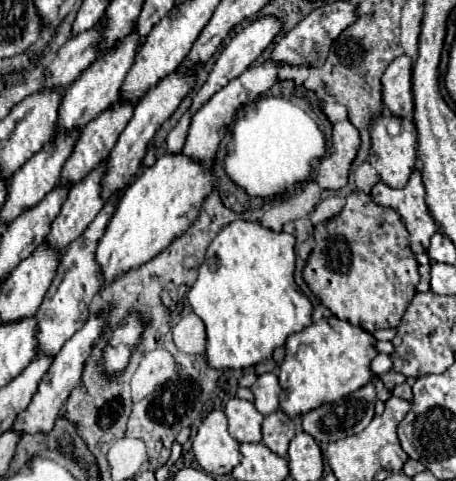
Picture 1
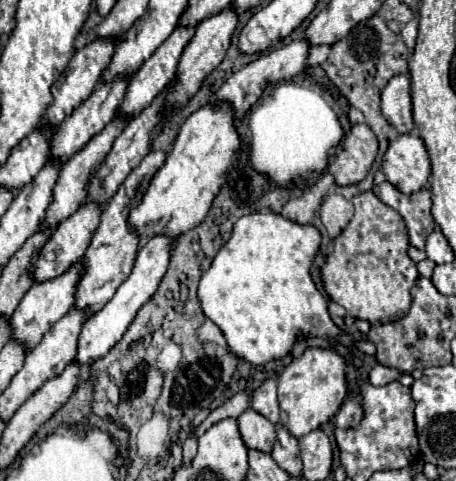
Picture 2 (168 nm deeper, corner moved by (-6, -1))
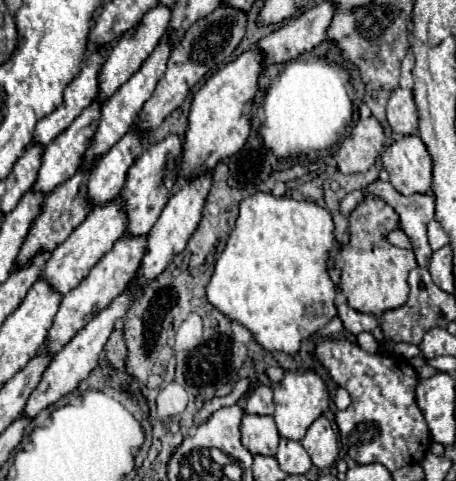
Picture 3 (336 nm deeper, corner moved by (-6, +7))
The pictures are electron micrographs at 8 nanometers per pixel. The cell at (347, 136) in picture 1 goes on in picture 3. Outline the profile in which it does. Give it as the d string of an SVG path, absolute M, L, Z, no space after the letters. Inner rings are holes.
M370 116L366 120L358 120L352 132L342 140L338 150L334 152L334 160L338 162L338 170L342 174L366 172L374 166L378 154L384 148L384 130L380 122Z

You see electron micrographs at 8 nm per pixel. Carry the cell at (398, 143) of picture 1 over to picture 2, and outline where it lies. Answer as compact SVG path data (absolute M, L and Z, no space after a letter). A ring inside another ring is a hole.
M400 134L390 142L384 158L382 172L388 182L402 194L412 194L428 186L430 158L418 134Z

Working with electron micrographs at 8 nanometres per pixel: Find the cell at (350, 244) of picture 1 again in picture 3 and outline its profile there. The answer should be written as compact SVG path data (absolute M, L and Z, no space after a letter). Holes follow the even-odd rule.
M364 196L364 200L350 214L350 240L340 248L334 258L334 266L340 270L340 290L348 298L348 306L380 316L386 310L400 308L408 300L408 274L416 268L414 252L396 248L388 242L388 232L400 228L400 218L394 208L378 196Z

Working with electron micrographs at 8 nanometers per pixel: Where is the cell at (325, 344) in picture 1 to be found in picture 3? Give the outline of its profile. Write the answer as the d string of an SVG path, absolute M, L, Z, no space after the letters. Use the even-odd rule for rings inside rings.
M312 368L308 370L288 370L284 372L282 380L272 386L274 388L274 420L278 426L280 436L290 440L302 440L304 432L308 430L308 424L312 424L318 416L322 416L330 406L330 394L326 388L326 380Z

